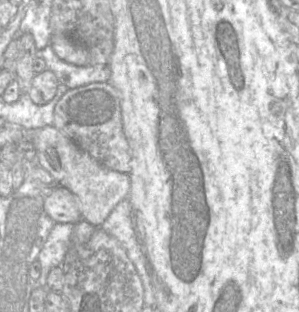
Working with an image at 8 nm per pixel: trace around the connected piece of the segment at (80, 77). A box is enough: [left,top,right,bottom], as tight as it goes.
[38,44,111,89]

